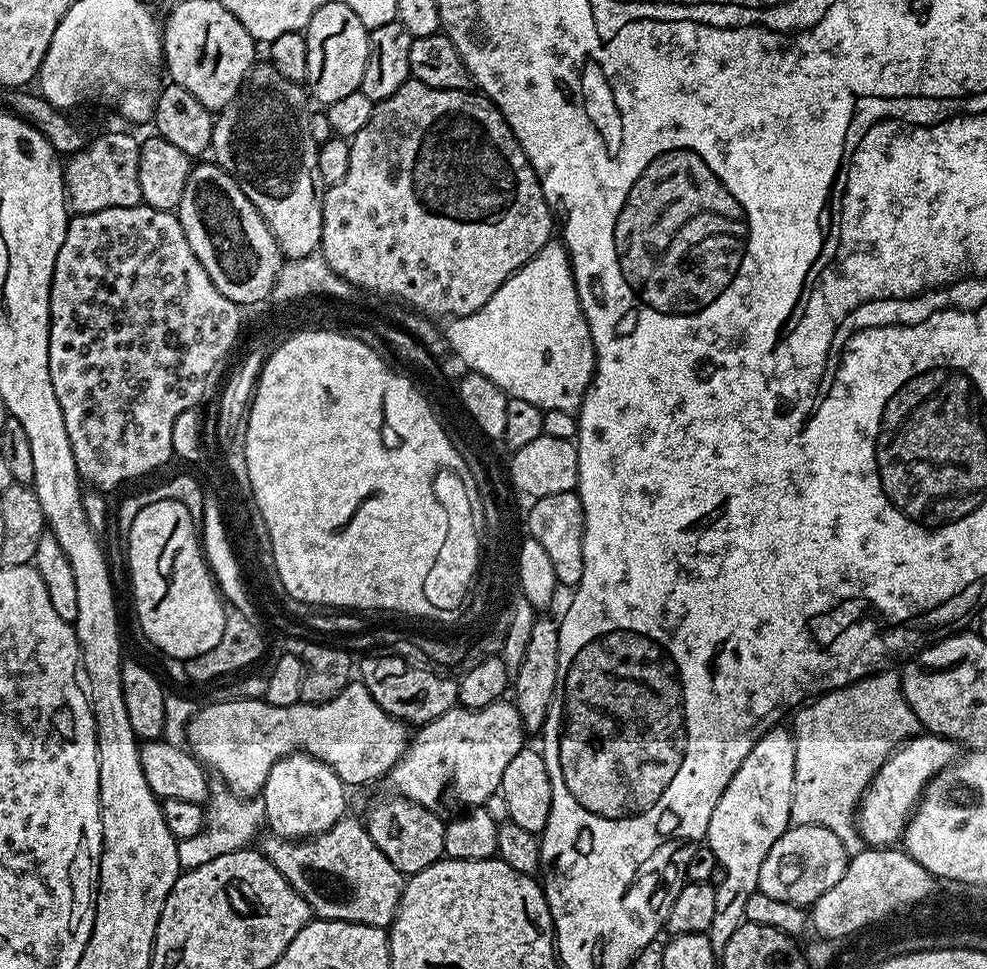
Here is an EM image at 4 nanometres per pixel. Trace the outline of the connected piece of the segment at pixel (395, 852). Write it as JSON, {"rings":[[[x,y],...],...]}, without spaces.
{"rings":[[[388,794],[385,800],[380,800],[368,812],[368,817],[363,817],[362,823],[368,829],[370,838],[374,838],[374,846],[394,862],[398,871],[404,873],[405,877],[413,876],[416,872],[426,870],[426,866],[433,864],[435,860],[444,856],[444,825],[445,821],[440,820],[439,811],[418,806],[413,800],[397,798],[395,795]]]}

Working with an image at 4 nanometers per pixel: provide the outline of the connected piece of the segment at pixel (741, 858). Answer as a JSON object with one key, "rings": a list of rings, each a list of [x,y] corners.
{"rings":[[[777,726],[768,729],[754,742],[754,750],[742,758],[742,766],[734,770],[734,778],[722,790],[722,798],[718,798],[718,806],[714,806],[714,814],[710,814],[710,826],[706,837],[706,847],[714,854],[716,863],[726,870],[726,880],[715,887],[714,922],[710,922],[707,936],[712,947],[723,950],[726,942],[730,942],[734,930],[746,921],[746,902],[756,893],[760,886],[762,862],[766,862],[766,854],[770,854],[770,846],[782,838],[782,834],[792,824],[790,818],[790,802],[792,801],[792,787],[794,786],[794,746],[796,740],[787,727]]]}

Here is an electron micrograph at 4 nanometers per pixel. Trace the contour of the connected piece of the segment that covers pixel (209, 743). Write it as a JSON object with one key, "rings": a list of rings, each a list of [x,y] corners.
{"rings":[[[350,682],[334,698],[321,704],[299,703],[294,706],[274,706],[267,700],[221,700],[209,708],[201,707],[187,725],[186,744],[193,756],[205,769],[217,772],[228,783],[232,792],[240,796],[259,797],[264,783],[274,766],[283,756],[293,753],[313,756],[338,774],[345,786],[368,784],[371,780],[387,777],[388,771],[400,760],[410,743],[410,732],[403,720],[395,720],[374,698],[362,682]]]}

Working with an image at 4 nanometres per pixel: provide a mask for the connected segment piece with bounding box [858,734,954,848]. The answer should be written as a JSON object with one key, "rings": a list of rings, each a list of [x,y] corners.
{"rings":[[[917,734],[889,756],[880,773],[873,778],[858,809],[858,831],[864,837],[865,845],[886,848],[903,837],[924,789],[942,769],[953,763],[952,748],[953,741],[945,740],[942,736]]]}

